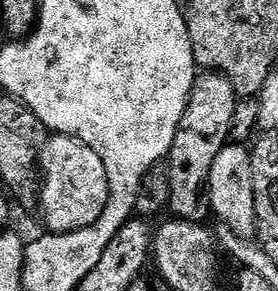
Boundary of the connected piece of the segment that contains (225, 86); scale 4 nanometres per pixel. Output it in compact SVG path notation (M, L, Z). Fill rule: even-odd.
M201 72L194 77L185 111L177 119L177 135L167 155L169 210L174 219L200 223L205 210L207 214L207 202L203 195L207 190L209 169L215 162L215 156L230 141L238 105L237 90L222 74Z

